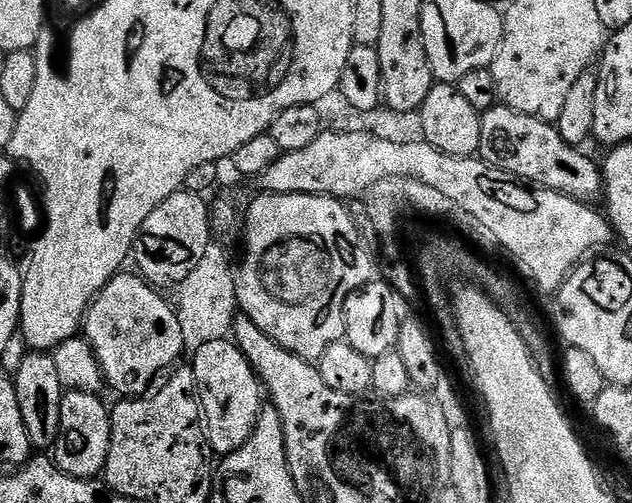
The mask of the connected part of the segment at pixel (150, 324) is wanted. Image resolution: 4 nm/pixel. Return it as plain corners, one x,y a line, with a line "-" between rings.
118,272
89,303
83,323
83,337
93,349
101,366
107,386
118,390
121,396
141,396
154,385
157,374
161,374
180,354
186,353
183,331
177,319
176,309
160,298
158,291
136,273

